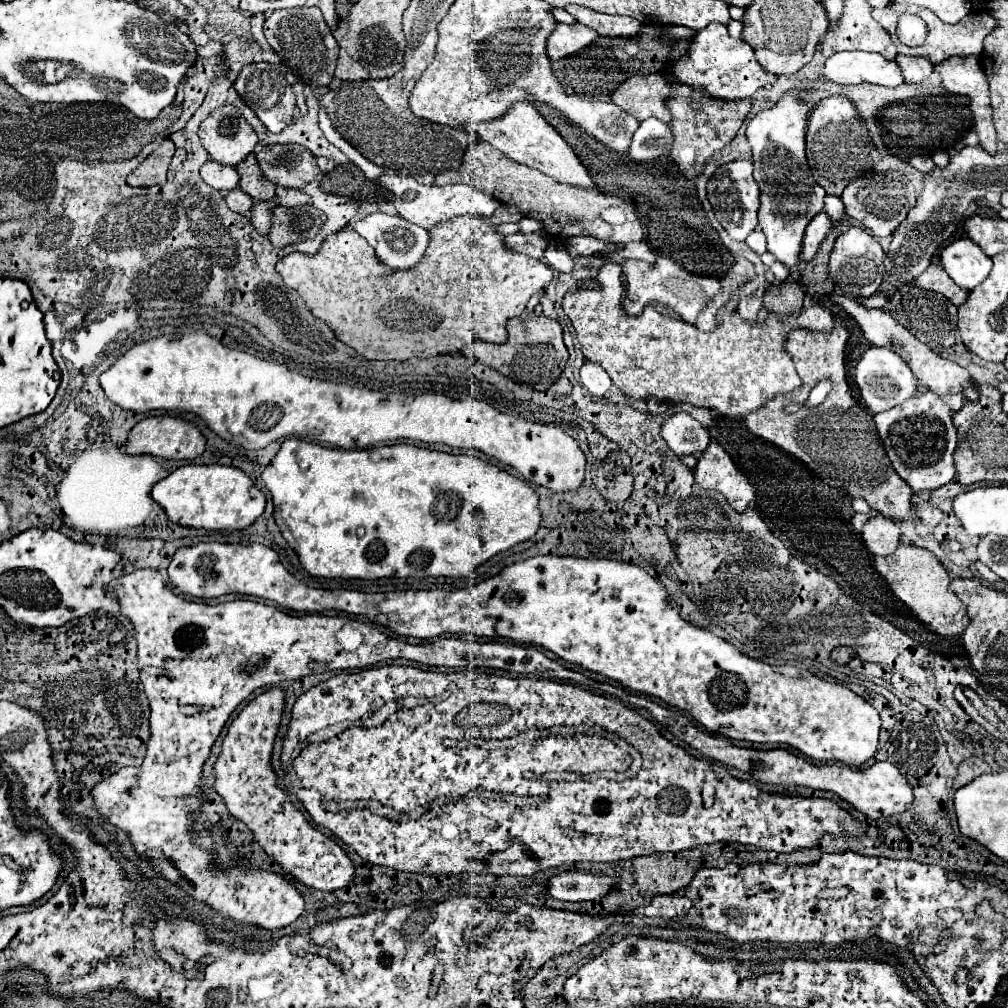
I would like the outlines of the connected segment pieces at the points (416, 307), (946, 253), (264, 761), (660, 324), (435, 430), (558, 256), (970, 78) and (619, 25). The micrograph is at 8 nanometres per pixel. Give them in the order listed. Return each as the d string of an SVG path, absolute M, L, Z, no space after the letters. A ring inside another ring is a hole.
M460 215L456 219L448 219L432 227L428 233L428 251L424 251L424 257L410 269L393 271L380 263L366 239L354 229L344 227L330 233L314 255L286 255L276 263L276 271L288 287L298 291L314 317L322 319L342 343L350 345L366 359L426 359L462 352L476 340L506 343L508 321L518 317L526 309L528 299L552 281L552 269L538 259L508 251L496 225L488 223L480 215Z
M970 239L952 241L942 251L940 261L946 273L954 279L954 283L968 291L980 285L992 269L992 259L984 255L984 251Z
M272 687L250 701L232 721L214 767L216 791L224 797L228 811L250 827L264 851L272 855L294 879L312 889L334 891L354 879L354 863L334 839L306 821L302 811L290 803L288 795L276 785L276 773L270 763L284 713L284 701L286 693L280 687Z
M618 263L604 265L598 273L598 281L600 281L600 289L578 289L576 293L568 293L564 297L562 309L570 317L576 329L584 357L588 361L602 365L610 375L610 379L614 381L614 385L618 385L624 391L624 395L632 399L646 399L646 395L650 393L658 401L674 401L674 403L686 401L696 407L716 409L720 415L742 419L744 415L760 409L766 403L766 399L774 397L776 393L786 393L800 387L802 381L796 375L790 355L784 351L784 341L788 331L800 327L812 331L832 329L830 311L826 311L820 305L806 305L798 315L778 317L770 313L762 325L758 321L750 323L740 319L736 311L726 313L716 331L704 333L682 319L674 319L658 313L652 305L646 305L640 315L628 315L624 309L624 287L622 287Z
M186 333L180 339L162 335L148 339L140 345L134 345L116 363L100 375L100 387L106 397L128 411L190 411L200 415L206 425L218 433L224 441L244 447L244 449L262 449L268 443L280 437L300 437L316 439L318 443L330 443L340 449L364 449L376 443L412 439L422 443L438 443L450 447L478 449L496 461L514 467L522 477L534 485L542 485L554 493L574 491L584 481L586 459L574 437L564 433L554 425L540 425L528 419L506 415L496 411L492 405L466 397L464 401L454 401L442 393L422 393L422 395L398 395L372 391L364 387L350 387L344 383L320 381L304 377L298 371L288 369L272 361L264 361L256 355L230 349L222 345L216 337L208 333Z
M550 241L550 243L548 243L548 249L546 249L544 257L546 257L546 261L550 263L550 267L556 269L556 271L562 271L562 273L574 271L572 257L568 255L568 251L566 251L558 241Z
M956 55L946 59L944 63L936 65L936 71L942 75L942 83L944 87L948 87L948 91L952 93L964 93L970 97L970 109L974 113L974 123L976 123L976 131L980 137L980 145L990 153L996 155L996 129L994 129L994 121L992 121L992 107L990 107L990 95L988 95L988 79L984 75L984 69L980 65L980 59L976 55Z
M568 5L566 11L582 25L592 27L594 31L598 31L602 37L636 37L640 31L640 23L632 17L618 17L618 15L606 15L606 13L596 13L588 7L580 7L580 5Z

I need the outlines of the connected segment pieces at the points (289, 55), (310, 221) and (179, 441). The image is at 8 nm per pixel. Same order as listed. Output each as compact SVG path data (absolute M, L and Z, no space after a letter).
M300 7L292 11L274 11L264 23L264 37L268 45L282 57L288 69L302 81L304 87L328 87L334 79L338 59L338 43L330 27L324 23L318 7Z
M278 205L272 215L274 223L270 227L268 239L274 247L286 247L296 241L312 239L326 221L326 215L314 205L300 205L300 207Z
M158 415L158 417L146 417L142 419L130 433L128 433L128 443L126 451L130 455L158 455L164 459L196 459L204 453L206 439L204 435L196 429L194 423L184 421L180 417L172 415Z

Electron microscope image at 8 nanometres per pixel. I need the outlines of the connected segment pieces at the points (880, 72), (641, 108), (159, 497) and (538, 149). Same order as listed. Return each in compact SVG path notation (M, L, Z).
M842 51L826 59L826 79L842 85L876 83L884 87L898 87L904 83L896 61L884 59L880 53Z
M658 73L650 75L634 75L626 79L612 93L612 103L622 105L622 109L636 119L644 121L648 117L656 117L664 123L670 121L670 111L666 107L668 83Z
M182 465L154 485L152 499L160 503L172 523L214 531L244 529L252 525L266 507L266 495L254 481L244 471L228 465Z
M516 101L512 107L506 109L500 117L488 121L488 123L478 123L474 127L476 135L484 141L488 141L494 149L502 151L506 157L524 163L532 169L538 169L562 183L570 183L576 187L594 187L590 173L586 167L578 161L570 145L562 139L562 135L528 103L528 101Z

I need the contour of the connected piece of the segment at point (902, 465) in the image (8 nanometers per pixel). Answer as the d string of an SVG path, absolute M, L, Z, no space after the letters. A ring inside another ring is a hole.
M924 391L920 397L912 397L882 411L874 415L874 423L892 467L914 489L914 493L938 489L956 477L956 427L952 423L952 409L944 405L936 393Z

